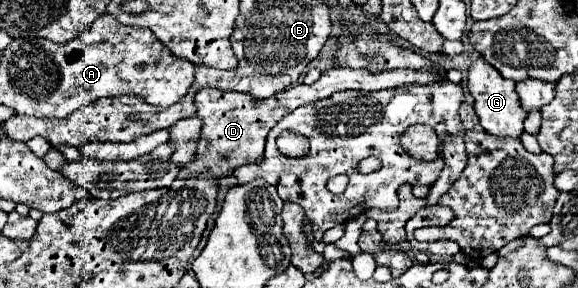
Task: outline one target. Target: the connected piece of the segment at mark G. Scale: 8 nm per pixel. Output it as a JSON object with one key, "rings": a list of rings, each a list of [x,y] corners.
{"rings":[[[479,57],[469,69],[469,93],[475,99],[475,113],[479,117],[481,127],[497,137],[519,137],[523,135],[523,121],[527,111],[521,107],[515,91],[515,81],[503,79],[497,69],[493,69],[483,57]]]}

